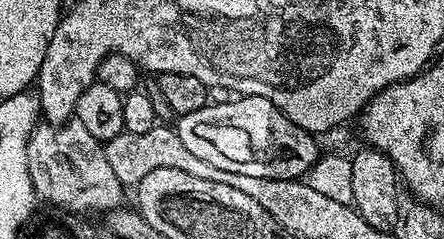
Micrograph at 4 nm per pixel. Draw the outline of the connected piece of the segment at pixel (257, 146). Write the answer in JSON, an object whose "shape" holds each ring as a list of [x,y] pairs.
{"shape":[[[251,94],[235,97],[230,103],[207,104],[196,112],[181,115],[176,129],[192,156],[240,176],[298,180],[309,175],[320,157],[319,139],[315,135],[292,124],[272,100]]]}

